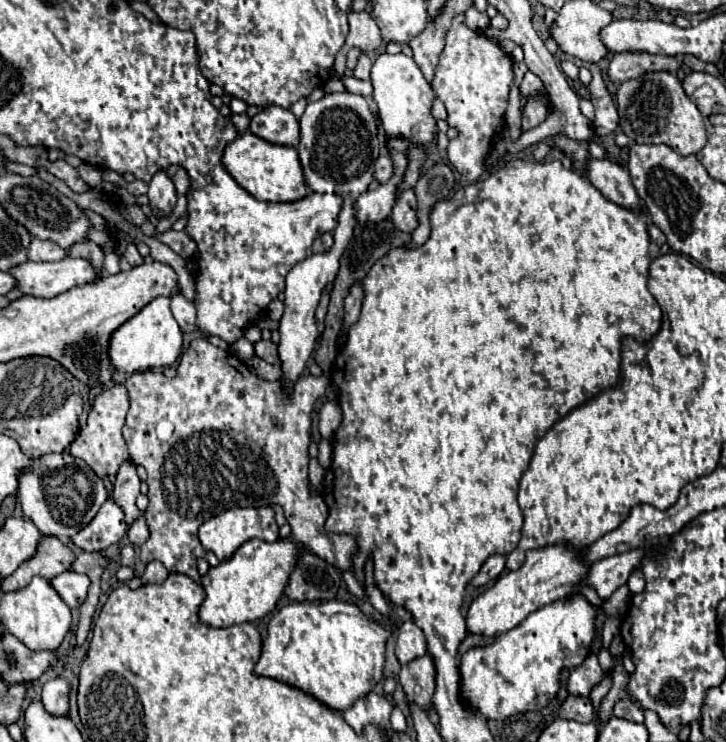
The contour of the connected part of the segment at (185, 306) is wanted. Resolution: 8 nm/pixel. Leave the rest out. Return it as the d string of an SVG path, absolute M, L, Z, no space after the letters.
M174 293L170 297L170 307L172 307L172 315L178 321L180 329L184 333L192 333L196 329L196 305L188 301L184 295Z

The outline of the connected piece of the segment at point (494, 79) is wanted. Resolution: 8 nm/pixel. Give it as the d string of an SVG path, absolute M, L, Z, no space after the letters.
M464 13L456 15L446 33L446 47L440 53L432 85L448 111L448 125L460 131L446 147L446 155L466 181L476 181L484 173L484 159L490 153L492 137L504 127L504 111L512 81L514 73L510 55L506 55L482 31L472 31L464 23Z

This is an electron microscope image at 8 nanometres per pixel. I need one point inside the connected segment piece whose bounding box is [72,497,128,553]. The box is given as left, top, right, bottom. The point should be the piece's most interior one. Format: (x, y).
(109, 526)

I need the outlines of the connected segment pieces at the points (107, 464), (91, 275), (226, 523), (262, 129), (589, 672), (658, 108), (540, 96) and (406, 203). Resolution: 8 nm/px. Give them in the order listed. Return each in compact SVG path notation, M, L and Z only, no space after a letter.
M114 385L96 397L94 407L88 415L88 425L78 431L76 441L70 445L70 453L78 459L84 459L98 477L116 475L122 461L128 461L128 447L122 439L122 425L128 413L128 393L124 385Z
M64 257L56 263L26 261L18 269L10 269L18 281L18 289L30 297L56 297L74 287L96 283L100 275L88 259Z
M236 507L236 509L228 509L224 513L208 519L200 527L198 535L200 535L200 541L202 541L206 551L212 551L220 561L228 561L234 555L234 551L242 543L246 543L248 539L258 537L258 539L264 539L264 541L276 541L278 539L278 529L280 527L274 519L272 507L260 507L260 509L252 509L252 507L250 509L240 509L240 507Z
M268 105L268 107L260 109L258 115L252 117L250 131L264 141L296 147L298 135L300 135L300 125L290 109L284 109L278 105Z
M590 655L586 657L586 661L578 667L578 669L572 669L570 671L570 677L568 677L568 693L570 695L576 695L576 697L590 697L590 691L600 685L602 681L602 669L598 665L598 657L596 655Z
M668 71L644 73L642 77L624 81L618 87L616 103L618 103L618 113L620 113L620 127L636 143L664 143L664 145L672 147L676 153L680 153L680 155L694 155L694 153L698 153L702 149L702 145L706 145L704 121L702 121L702 115L700 115L698 107L686 95L686 91L682 87L682 81L676 75L668 73Z
M538 91L536 95L532 95L530 99L526 99L524 103L524 113L522 113L522 131L534 129L536 125L540 125L548 113L548 105L546 105L546 95L544 91Z
M404 189L400 193L400 197L396 199L394 213L392 213L392 223L404 233L412 233L418 227L416 209L418 209L418 201L416 201L414 191L412 189Z

